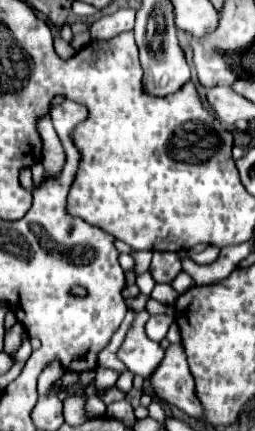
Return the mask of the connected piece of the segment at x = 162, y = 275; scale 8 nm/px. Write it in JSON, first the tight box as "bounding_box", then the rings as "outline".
{"bounding_box":[151,252,181,284],"outline":[[[153,252],[151,274],[155,282],[171,284],[179,272],[181,272],[181,262],[175,252]]]}

